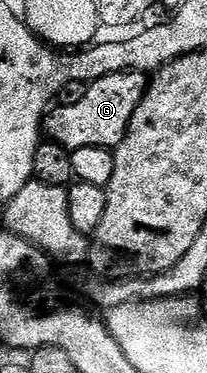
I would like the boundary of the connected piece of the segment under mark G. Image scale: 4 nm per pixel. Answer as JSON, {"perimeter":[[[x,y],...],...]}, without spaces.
{"perimeter":[[[118,72],[102,76],[100,80],[93,80],[87,84],[87,93],[81,102],[74,106],[59,104],[52,107],[45,117],[46,139],[71,149],[72,152],[81,150],[82,147],[103,147],[113,150],[124,138],[129,130],[129,124],[137,106],[141,106],[141,98],[145,98],[149,76],[146,72]]]}

